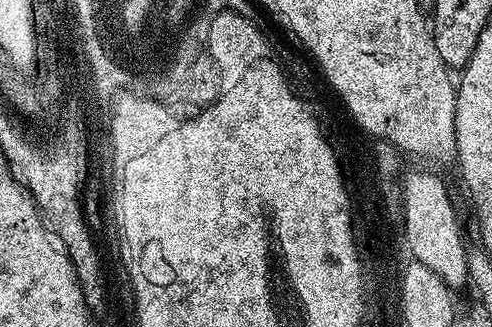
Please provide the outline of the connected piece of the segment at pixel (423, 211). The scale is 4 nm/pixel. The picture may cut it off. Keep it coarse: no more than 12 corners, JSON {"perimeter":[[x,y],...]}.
{"perimeter":[[434,175],[401,180],[405,246],[452,289],[468,243]]}

